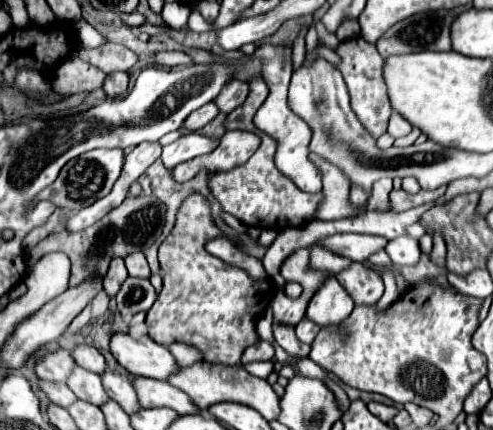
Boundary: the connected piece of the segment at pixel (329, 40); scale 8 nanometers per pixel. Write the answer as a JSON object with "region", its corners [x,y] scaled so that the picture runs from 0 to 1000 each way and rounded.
{"region":[[[649,47],[641,53],[641,70],[647,88],[655,93],[659,105],[673,116],[682,116],[692,95],[684,88],[680,79],[667,79],[667,74],[663,74]]]}

